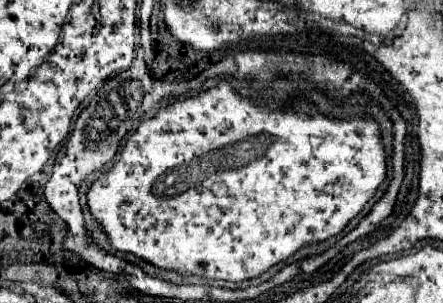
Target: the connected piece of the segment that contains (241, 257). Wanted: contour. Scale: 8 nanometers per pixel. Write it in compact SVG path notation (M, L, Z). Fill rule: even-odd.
M222 80L195 98L161 108L155 118L139 124L115 166L93 182L87 200L91 214L103 224L113 248L133 252L159 268L167 268L167 262L151 258L155 250L147 246L147 194L151 194L151 186L159 178L167 178L169 174L175 182L183 182L183 186L203 190L207 194L207 206L211 206L211 242L215 242L215 246L199 246L203 276L241 282L287 260L303 244L321 242L339 234L363 210L365 202L385 178L385 154L379 136L379 126L371 118L333 120L317 112L285 116L277 110L263 110L235 94L231 84ZM215 182L223 182L223 196L211 190Z

